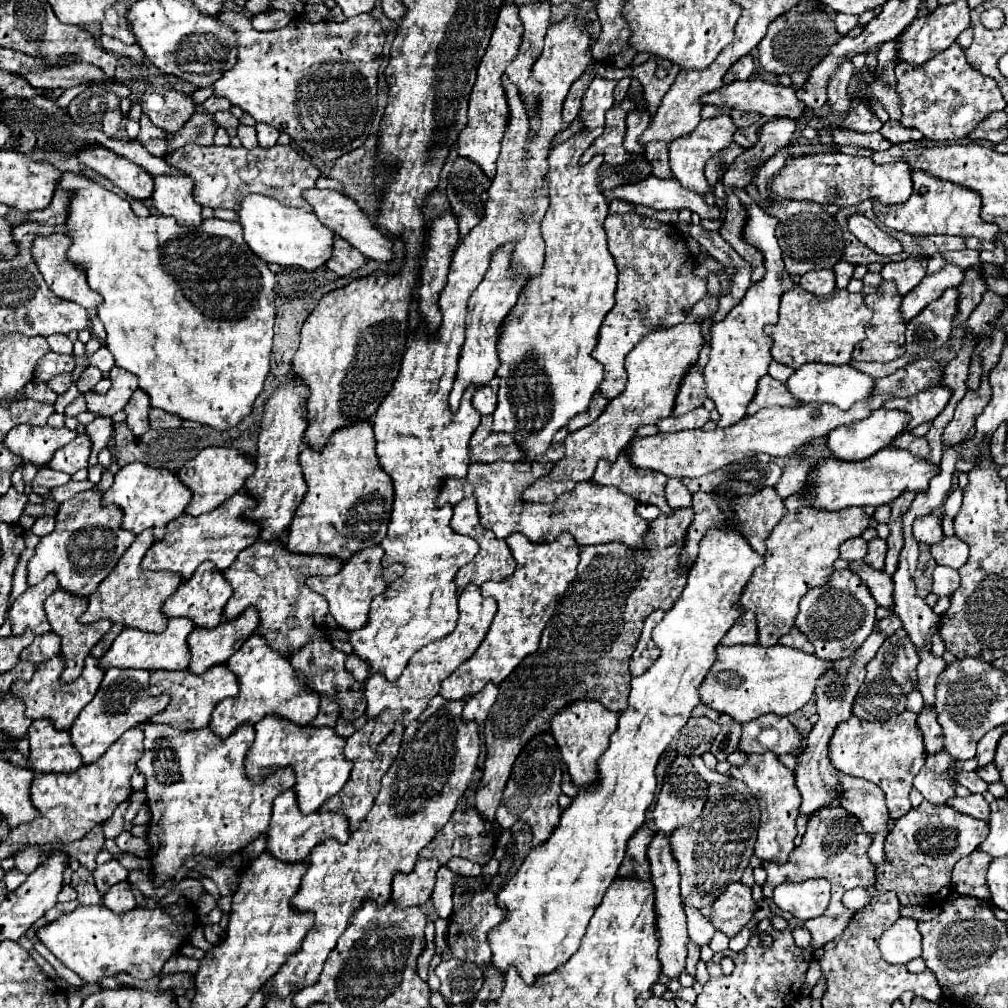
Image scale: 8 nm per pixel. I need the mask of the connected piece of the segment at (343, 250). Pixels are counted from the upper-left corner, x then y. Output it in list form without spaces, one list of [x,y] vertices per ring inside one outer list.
[[[336,236],[336,254],[330,258],[326,266],[342,278],[342,276],[350,276],[352,272],[360,270],[364,264],[366,264],[366,258],[346,240]]]

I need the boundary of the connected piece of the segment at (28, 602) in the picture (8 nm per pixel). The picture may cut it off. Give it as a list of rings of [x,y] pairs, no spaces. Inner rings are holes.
[[[54,574],[50,578],[44,578],[38,586],[30,586],[22,596],[18,596],[8,612],[8,620],[12,624],[12,636],[22,636],[28,628],[40,636],[50,632],[50,624],[46,620],[44,612],[44,600],[58,590],[58,580]]]

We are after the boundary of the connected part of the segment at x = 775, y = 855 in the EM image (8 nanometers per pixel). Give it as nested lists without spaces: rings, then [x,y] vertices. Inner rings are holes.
[[[750,754],[748,762],[742,766],[730,766],[730,776],[744,780],[760,806],[760,828],[756,840],[756,856],[768,862],[786,862],[794,850],[796,838],[796,818],[798,818],[798,788],[794,784],[794,772],[788,770],[776,754]]]

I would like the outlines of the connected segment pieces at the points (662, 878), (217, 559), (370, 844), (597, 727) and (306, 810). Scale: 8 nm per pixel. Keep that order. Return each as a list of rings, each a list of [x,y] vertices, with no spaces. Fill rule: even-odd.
[[[656,832],[648,846],[648,858],[652,866],[652,882],[654,882],[654,906],[658,916],[658,932],[660,932],[660,948],[658,948],[658,960],[662,964],[662,972],[668,978],[678,978],[680,972],[684,972],[684,960],[686,960],[686,944],[688,944],[688,932],[686,932],[686,914],[682,908],[680,898],[680,874],[676,860],[672,856],[670,836]]]
[[[238,492],[232,498],[228,498],[224,504],[220,504],[216,510],[200,514],[200,516],[178,516],[176,520],[166,526],[166,536],[160,542],[154,542],[150,550],[146,552],[142,560],[142,570],[170,570],[180,574],[182,580],[188,580],[194,570],[202,562],[212,562],[218,572],[226,570],[250,544],[258,540],[258,526],[256,522],[250,522],[244,518],[244,510],[254,508],[254,498],[246,492]]]
[[[440,694],[432,698],[430,706],[422,712],[422,716],[412,722],[404,730],[404,740],[400,746],[400,754],[390,766],[390,770],[382,778],[382,788],[376,796],[374,808],[366,816],[366,826],[360,826],[356,832],[350,834],[350,840],[346,844],[338,842],[322,842],[322,846],[316,846],[310,854],[310,868],[302,878],[300,890],[292,898],[292,908],[298,912],[312,912],[314,914],[314,926],[306,934],[302,948],[298,954],[288,958],[288,962],[282,966],[282,970],[270,978],[270,982],[264,984],[262,992],[264,996],[288,996],[292,992],[298,992],[306,986],[312,986],[318,982],[322,966],[328,958],[328,954],[334,950],[336,940],[344,934],[350,916],[366,902],[374,900],[378,906],[384,906],[390,900],[390,886],[394,874],[410,874],[414,870],[418,852],[434,840],[438,830],[448,822],[456,808],[456,800],[466,792],[472,772],[476,768],[476,760],[480,754],[480,740],[478,740],[478,724],[470,722],[466,724],[462,720],[462,708],[464,702],[446,702]]]
[[[576,702],[574,706],[568,706],[566,710],[558,712],[552,718],[552,736],[560,748],[562,760],[568,766],[568,772],[572,776],[572,782],[584,790],[594,786],[598,782],[598,758],[608,750],[610,746],[610,734],[616,730],[618,724],[616,712],[606,710],[600,702]]]
[[[266,718],[266,722],[258,722],[254,726],[256,738],[246,756],[246,774],[254,782],[264,780],[278,768],[292,768],[296,776],[294,792],[298,798],[298,806],[302,814],[312,814],[320,810],[320,806],[338,794],[346,784],[352,762],[344,758],[346,740],[336,736],[334,728],[314,728],[314,726],[290,726],[290,722],[278,722],[278,718]]]

